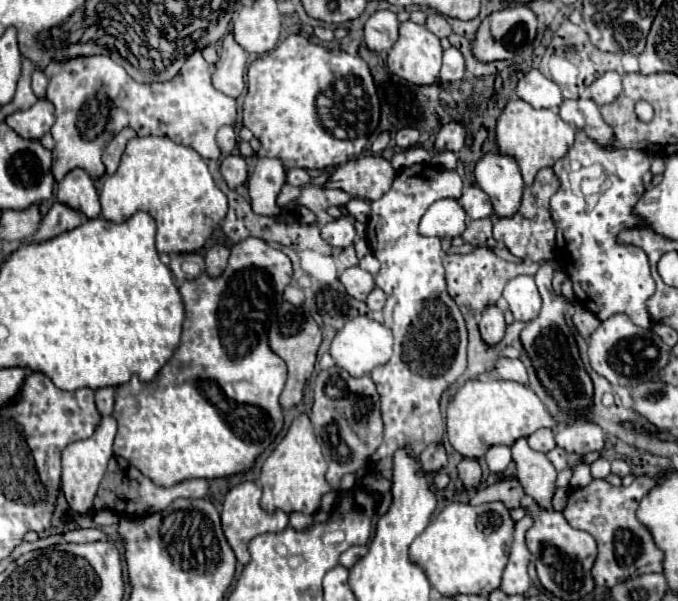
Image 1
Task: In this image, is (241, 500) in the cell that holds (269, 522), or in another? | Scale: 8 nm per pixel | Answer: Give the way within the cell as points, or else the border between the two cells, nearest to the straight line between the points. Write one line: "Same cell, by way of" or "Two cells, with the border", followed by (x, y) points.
Same cell, by way of (254, 511)

